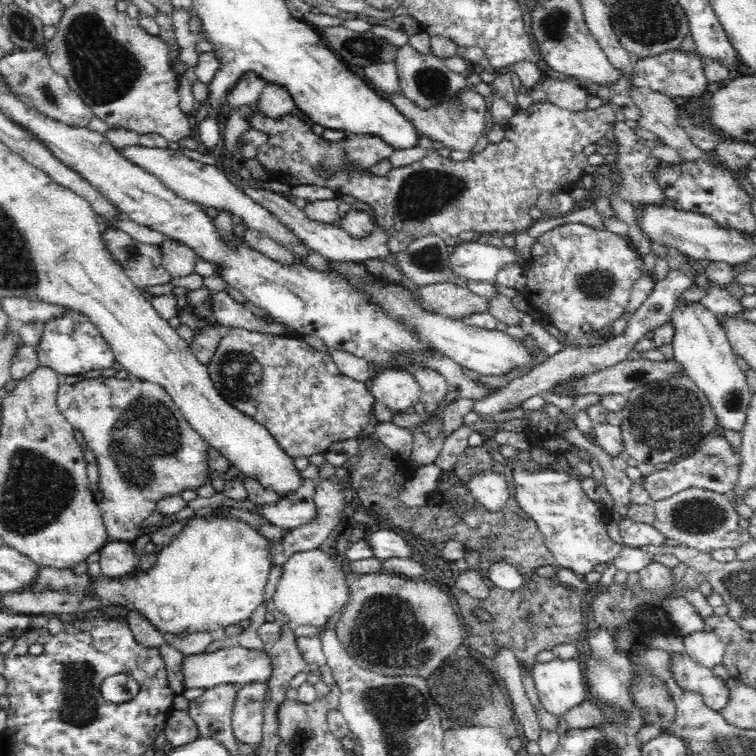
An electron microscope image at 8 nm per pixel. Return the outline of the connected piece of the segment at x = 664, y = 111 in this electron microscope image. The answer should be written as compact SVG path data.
M642 82L638 85L630 84L626 94L640 108L641 116L637 120L640 128L654 132L663 144L675 148L676 154L682 159L688 161L700 159L720 165L713 156L707 156L705 151L698 149L686 131L676 123L677 112L674 99L648 86L642 87Z

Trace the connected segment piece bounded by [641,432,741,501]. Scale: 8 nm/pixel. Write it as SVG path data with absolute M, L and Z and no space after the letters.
M715 432L702 438L702 448L696 454L674 458L664 470L643 476L641 486L649 492L652 501L661 501L686 489L706 489L712 493L730 494L738 483L740 470L740 458L730 450L726 438Z

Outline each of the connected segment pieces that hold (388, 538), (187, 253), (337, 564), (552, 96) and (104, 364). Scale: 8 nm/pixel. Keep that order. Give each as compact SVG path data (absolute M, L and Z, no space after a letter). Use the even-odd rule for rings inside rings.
M380 529L376 532L366 532L364 542L374 551L374 557L380 560L387 558L409 558L413 556L414 548L406 543L402 536L395 534L390 529Z
M167 239L160 244L162 253L162 266L172 277L188 276L194 273L197 259L195 252L179 241Z
M325 547L296 552L282 564L282 575L272 597L271 608L288 618L293 626L322 626L349 599L342 558L329 554Z
M545 76L539 88L547 94L547 100L566 110L585 111L588 91L569 80L558 79L556 76Z
M69 310L43 324L40 342L35 346L39 366L49 366L66 377L83 374L89 370L110 368L115 361L114 351L107 344L100 329L85 315Z

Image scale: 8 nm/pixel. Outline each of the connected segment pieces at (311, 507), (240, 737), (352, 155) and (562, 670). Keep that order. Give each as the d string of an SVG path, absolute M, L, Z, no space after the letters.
M308 480L289 497L259 505L256 514L278 528L295 529L308 524L316 515L314 493L317 483Z
M252 682L242 685L237 692L231 725L236 740L240 744L256 745L263 737L263 696L268 685L262 682Z
M346 133L342 149L346 151L348 162L360 172L369 170L382 158L389 158L395 151L394 147L384 142L382 138L362 133Z
M555 659L536 663L530 672L540 704L546 712L561 717L566 711L589 700L580 659Z

